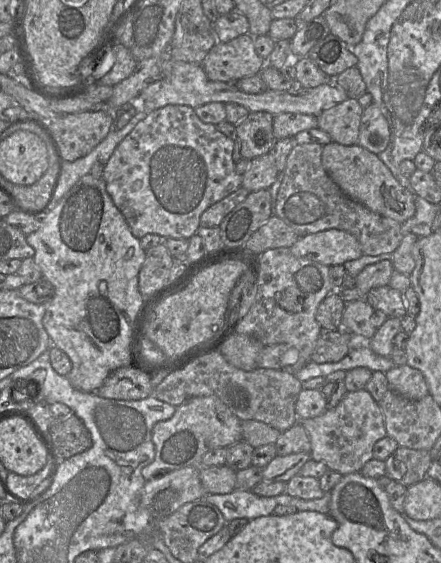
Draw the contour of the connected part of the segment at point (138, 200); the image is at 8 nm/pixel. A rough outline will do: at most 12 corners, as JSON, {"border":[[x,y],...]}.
{"border":[[195,109],[149,112],[102,179],[132,234],[189,239],[242,186]]}

